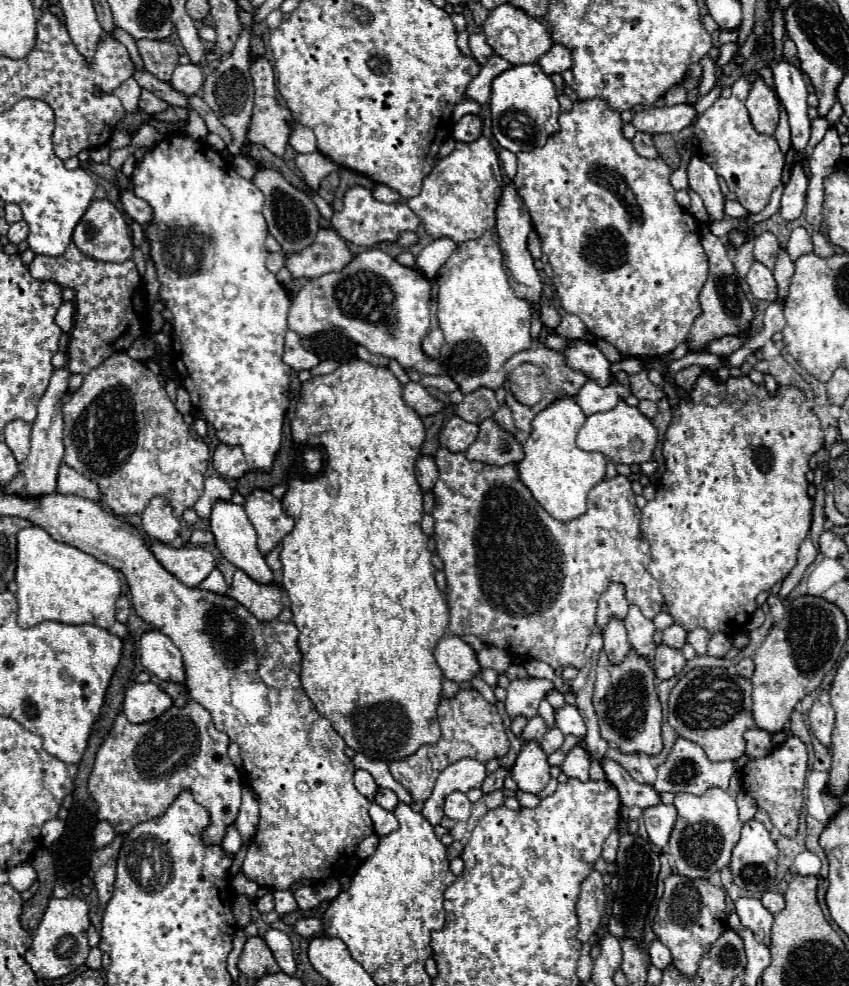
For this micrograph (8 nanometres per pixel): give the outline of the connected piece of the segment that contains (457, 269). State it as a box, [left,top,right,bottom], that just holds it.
[438,232,532,394]

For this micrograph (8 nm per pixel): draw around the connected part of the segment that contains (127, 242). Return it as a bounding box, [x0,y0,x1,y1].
[72,200,132,262]

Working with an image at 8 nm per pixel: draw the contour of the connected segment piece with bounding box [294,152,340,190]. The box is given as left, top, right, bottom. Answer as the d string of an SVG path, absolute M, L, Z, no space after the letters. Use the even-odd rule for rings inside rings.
M320 152L298 154L294 162L300 168L300 172L304 176L304 182L310 184L310 188L314 188L314 190L320 188L320 180L324 176L328 176L330 172L336 172L340 168L336 162L332 162L328 156L320 154Z

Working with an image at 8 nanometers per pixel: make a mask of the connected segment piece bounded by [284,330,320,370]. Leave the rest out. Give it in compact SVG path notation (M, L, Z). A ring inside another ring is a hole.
M286 332L286 350L284 350L284 362L292 370L312 370L320 364L320 358L308 350L302 348L300 338L296 332Z

